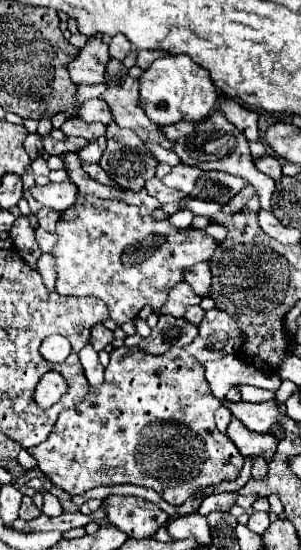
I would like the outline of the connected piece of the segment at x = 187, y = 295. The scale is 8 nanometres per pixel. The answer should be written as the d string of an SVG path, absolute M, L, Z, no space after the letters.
M185 282L185 284L179 284L177 288L173 288L173 292L169 292L169 300L161 308L161 312L171 314L175 318L183 318L185 310L193 304L199 304L199 302L201 302L201 296L195 294L193 288Z

